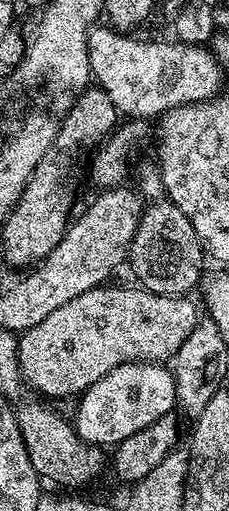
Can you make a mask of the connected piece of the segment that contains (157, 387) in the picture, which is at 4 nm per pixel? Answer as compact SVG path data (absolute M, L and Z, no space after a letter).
M125 361L113 367L109 375L97 379L78 401L79 410L73 416L73 424L79 437L90 445L114 447L176 408L175 375L163 363Z

